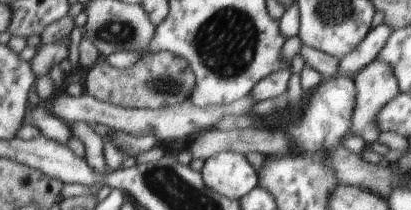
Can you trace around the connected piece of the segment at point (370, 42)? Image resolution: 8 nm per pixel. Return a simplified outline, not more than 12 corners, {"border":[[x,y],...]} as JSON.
{"border":[[372,28],[351,54],[342,58],[342,74],[355,76],[371,64],[393,28]]}

